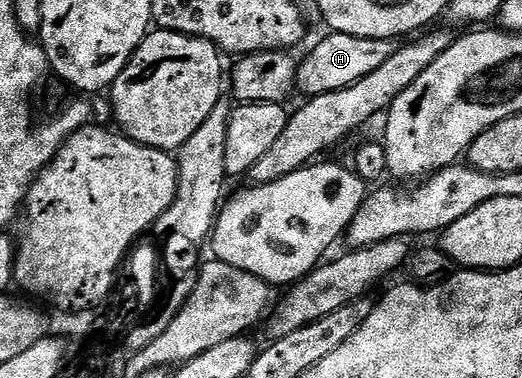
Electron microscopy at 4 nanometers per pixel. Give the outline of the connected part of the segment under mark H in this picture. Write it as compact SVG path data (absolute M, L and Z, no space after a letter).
M328 32L328 35L305 56L296 71L296 85L304 96L315 96L326 92L338 92L382 68L398 49L391 38L359 38L349 34Z

